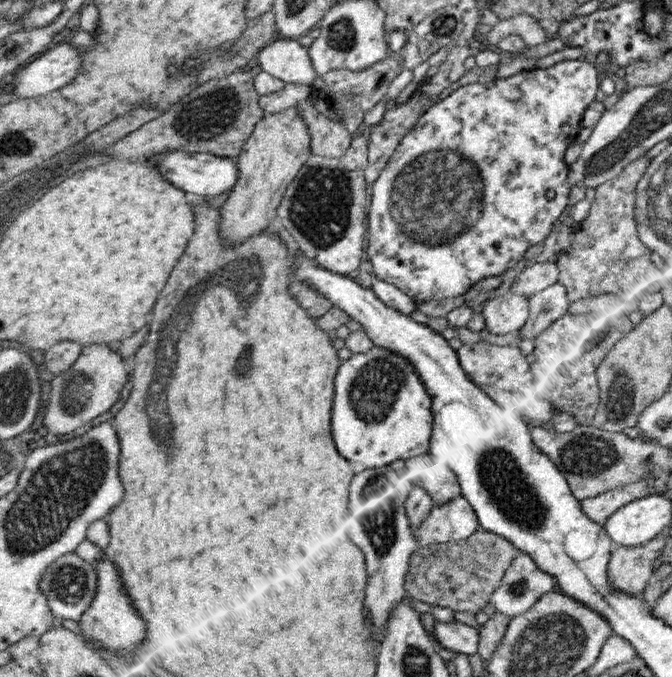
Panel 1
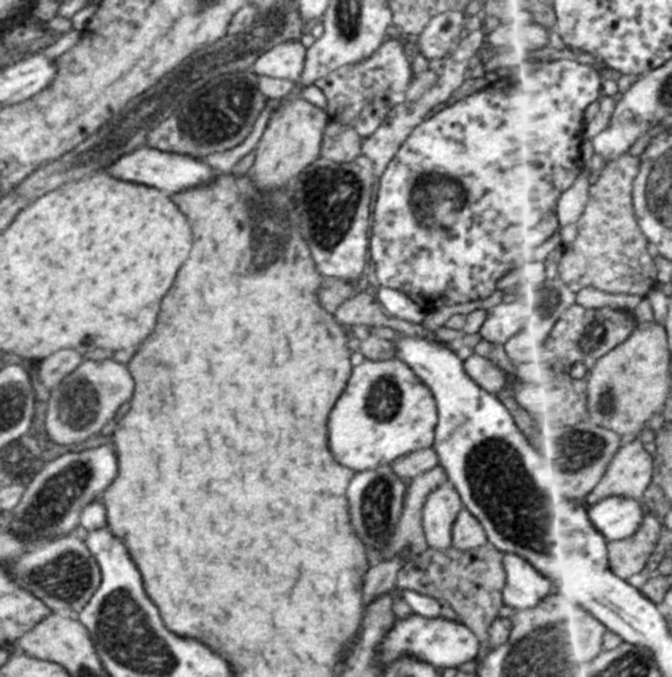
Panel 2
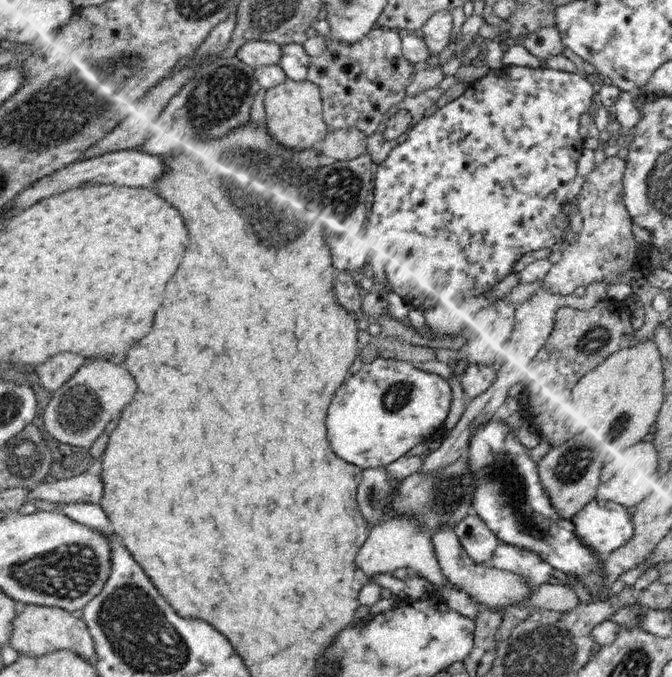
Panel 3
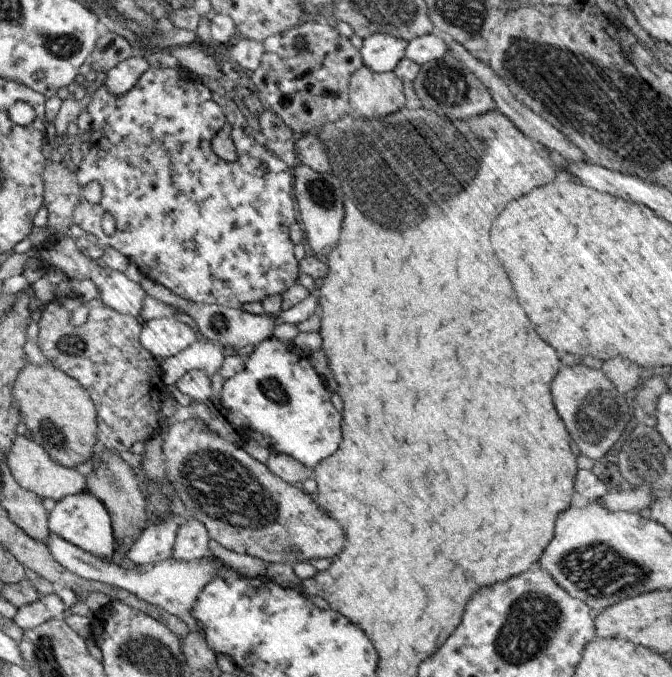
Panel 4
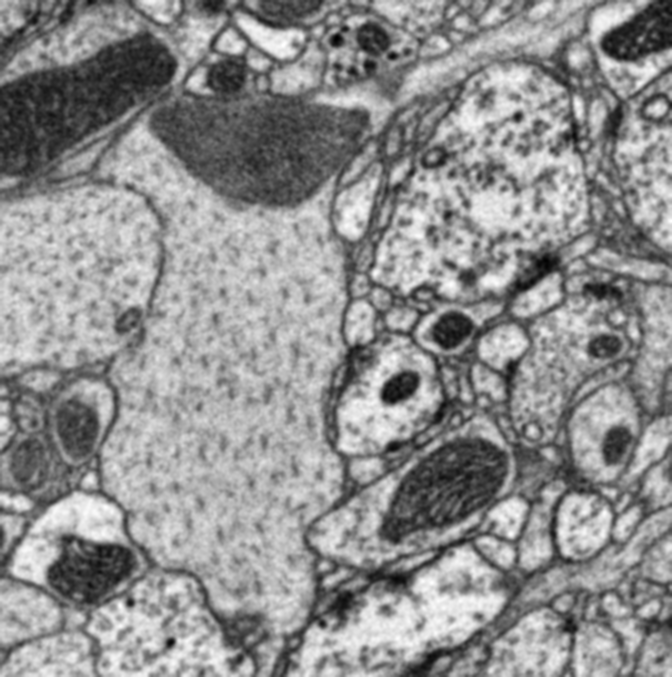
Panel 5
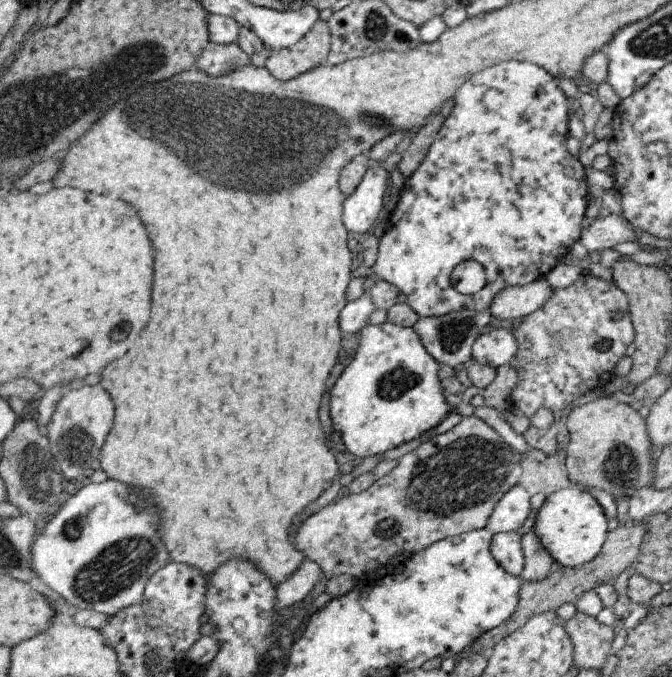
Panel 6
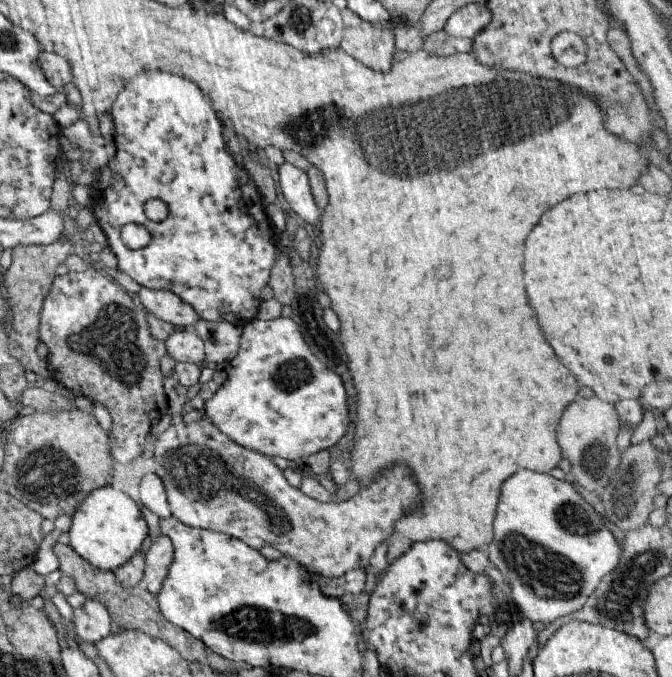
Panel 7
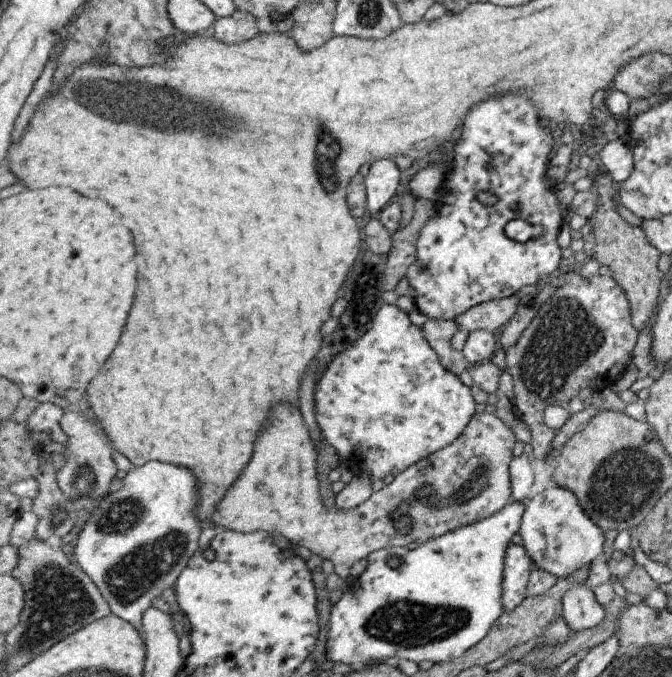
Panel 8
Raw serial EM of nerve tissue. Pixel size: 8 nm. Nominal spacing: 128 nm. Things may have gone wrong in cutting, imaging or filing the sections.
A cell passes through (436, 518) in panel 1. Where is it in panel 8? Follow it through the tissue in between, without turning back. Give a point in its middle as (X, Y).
(518, 567)

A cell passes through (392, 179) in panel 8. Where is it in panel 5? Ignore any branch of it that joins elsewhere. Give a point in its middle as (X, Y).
(355, 205)

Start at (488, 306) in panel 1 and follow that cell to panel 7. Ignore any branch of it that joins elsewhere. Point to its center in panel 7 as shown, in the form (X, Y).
(184, 348)

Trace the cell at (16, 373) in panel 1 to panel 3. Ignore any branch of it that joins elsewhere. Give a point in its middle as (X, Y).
(4, 410)

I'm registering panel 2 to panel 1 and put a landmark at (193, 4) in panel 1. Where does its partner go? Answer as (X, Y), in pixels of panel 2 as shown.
(197, 6)

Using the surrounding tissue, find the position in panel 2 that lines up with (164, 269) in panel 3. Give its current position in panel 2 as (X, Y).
(161, 270)

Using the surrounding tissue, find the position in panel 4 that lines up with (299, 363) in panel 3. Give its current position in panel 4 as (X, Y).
(376, 360)

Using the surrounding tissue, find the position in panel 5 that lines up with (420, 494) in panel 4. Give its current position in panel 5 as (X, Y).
(251, 494)

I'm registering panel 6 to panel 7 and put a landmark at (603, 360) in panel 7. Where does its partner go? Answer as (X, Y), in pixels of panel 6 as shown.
(68, 360)

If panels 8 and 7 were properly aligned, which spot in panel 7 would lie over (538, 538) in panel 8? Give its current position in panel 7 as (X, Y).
(133, 538)

